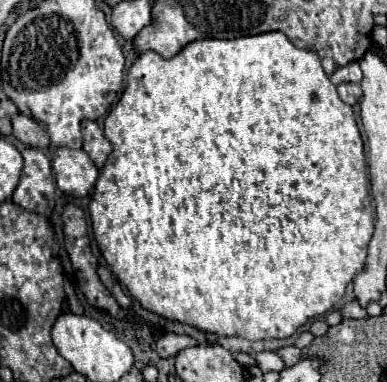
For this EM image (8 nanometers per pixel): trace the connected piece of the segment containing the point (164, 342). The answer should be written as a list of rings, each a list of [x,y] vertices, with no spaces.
[[[164,333],[164,335],[156,337],[156,347],[158,347],[156,351],[160,357],[174,357],[180,349],[186,349],[192,345],[200,345],[200,343],[184,333],[180,333],[180,335],[178,333]]]

